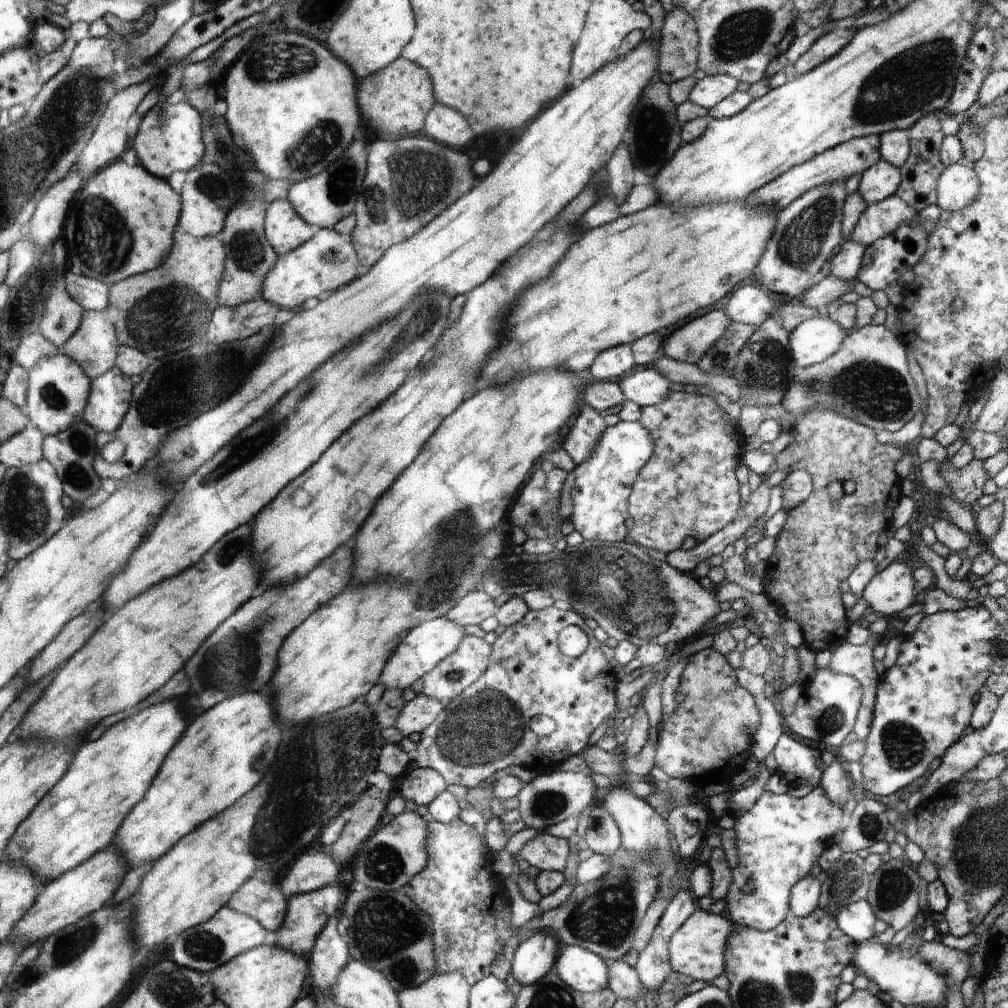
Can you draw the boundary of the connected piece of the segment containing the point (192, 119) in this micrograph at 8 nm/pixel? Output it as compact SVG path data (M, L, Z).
M167 100L163 101L162 103L158 103L148 114L144 115L142 118L146 118L144 120L144 124L142 124L142 128L140 128L140 132L136 132L134 134L138 134L138 138L136 138L136 148L135 150L138 150L138 154L140 154L140 160L142 160L142 164L154 174L154 176L160 176L160 178L164 178L164 180L170 180L176 172L190 172L192 171L192 168L195 168L200 164L200 162L204 162L207 152L207 146L204 142L204 120L202 113L196 109L194 106L191 106L188 102L186 104L180 104L180 100Z

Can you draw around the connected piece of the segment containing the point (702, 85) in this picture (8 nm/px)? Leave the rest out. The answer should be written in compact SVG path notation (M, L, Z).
M713 75L702 78L695 84L689 100L708 111L738 88L738 80L729 75Z

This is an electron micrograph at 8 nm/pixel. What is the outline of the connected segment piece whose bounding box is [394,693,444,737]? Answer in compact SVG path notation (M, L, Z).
M420 693L402 708L394 727L404 737L409 737L415 732L422 733L431 727L432 722L435 723L443 708L444 704L436 700L435 697Z

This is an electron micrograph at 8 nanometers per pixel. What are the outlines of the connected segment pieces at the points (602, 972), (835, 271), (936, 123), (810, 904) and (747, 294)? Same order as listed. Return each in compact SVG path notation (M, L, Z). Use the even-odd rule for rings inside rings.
M573 945L562 947L556 972L572 989L587 995L602 991L609 984L609 966L603 958Z
M850 239L845 241L840 246L840 252L833 257L829 274L844 281L854 280L860 272L865 248L862 244Z
M929 113L923 119L906 129L909 141L909 156L900 166L900 186L895 193L900 199L916 212L922 211L928 205L937 204L936 186L940 174L944 172L944 164L940 159L941 144L945 135L942 133L940 120L936 113Z
M807 875L794 884L789 899L789 911L796 917L809 916L817 910L821 894L821 878Z
M744 286L732 294L724 311L731 321L760 327L777 310L775 300L764 288Z

